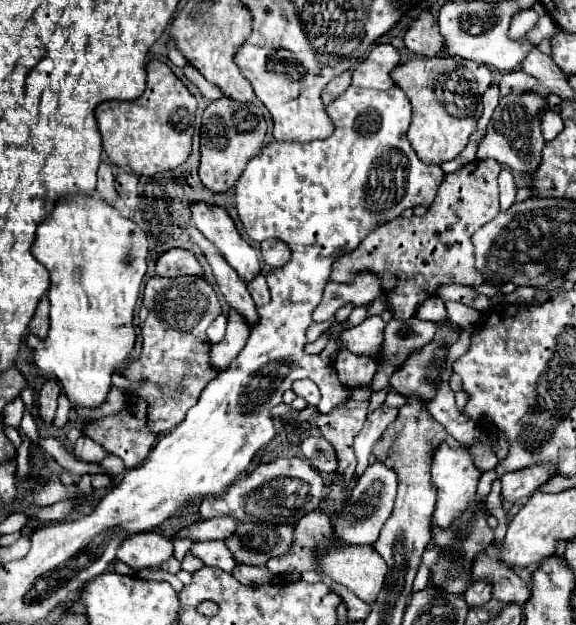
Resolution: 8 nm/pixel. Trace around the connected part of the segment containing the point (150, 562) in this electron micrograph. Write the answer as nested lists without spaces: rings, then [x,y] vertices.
[[[153,530],[125,538],[117,550],[117,560],[137,570],[161,564],[171,556],[173,556],[173,542]]]

